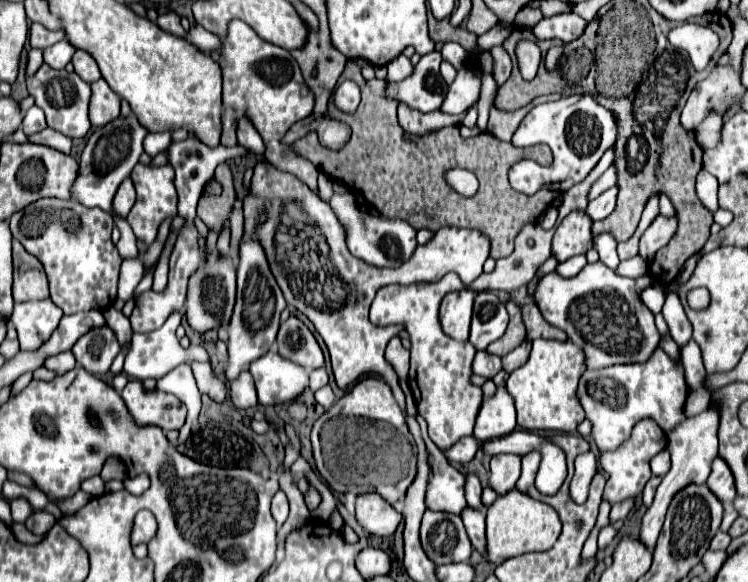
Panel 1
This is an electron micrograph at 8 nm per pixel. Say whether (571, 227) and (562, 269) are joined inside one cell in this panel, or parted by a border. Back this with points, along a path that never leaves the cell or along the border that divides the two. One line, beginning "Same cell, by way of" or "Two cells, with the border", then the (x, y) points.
Two cells, with the border (557, 263), (565, 262), (566, 260), (572, 258), (572, 256), (586, 255)

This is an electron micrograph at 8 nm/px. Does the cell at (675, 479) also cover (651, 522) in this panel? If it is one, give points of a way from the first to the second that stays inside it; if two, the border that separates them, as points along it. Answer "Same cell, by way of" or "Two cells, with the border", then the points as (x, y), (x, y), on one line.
Same cell, by way of (663, 502)

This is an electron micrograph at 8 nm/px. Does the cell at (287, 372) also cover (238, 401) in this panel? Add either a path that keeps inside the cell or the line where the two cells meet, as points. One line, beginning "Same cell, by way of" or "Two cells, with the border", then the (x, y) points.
Two cells, with the border (247, 370), (254, 379), (254, 384), (256, 387), (259, 403)

